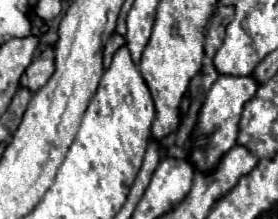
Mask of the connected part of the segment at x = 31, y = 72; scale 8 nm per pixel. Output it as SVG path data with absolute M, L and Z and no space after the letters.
M46 48L38 58L32 60L32 64L26 68L24 76L20 76L20 86L28 88L30 92L40 90L46 80L52 76L54 72L54 50Z

